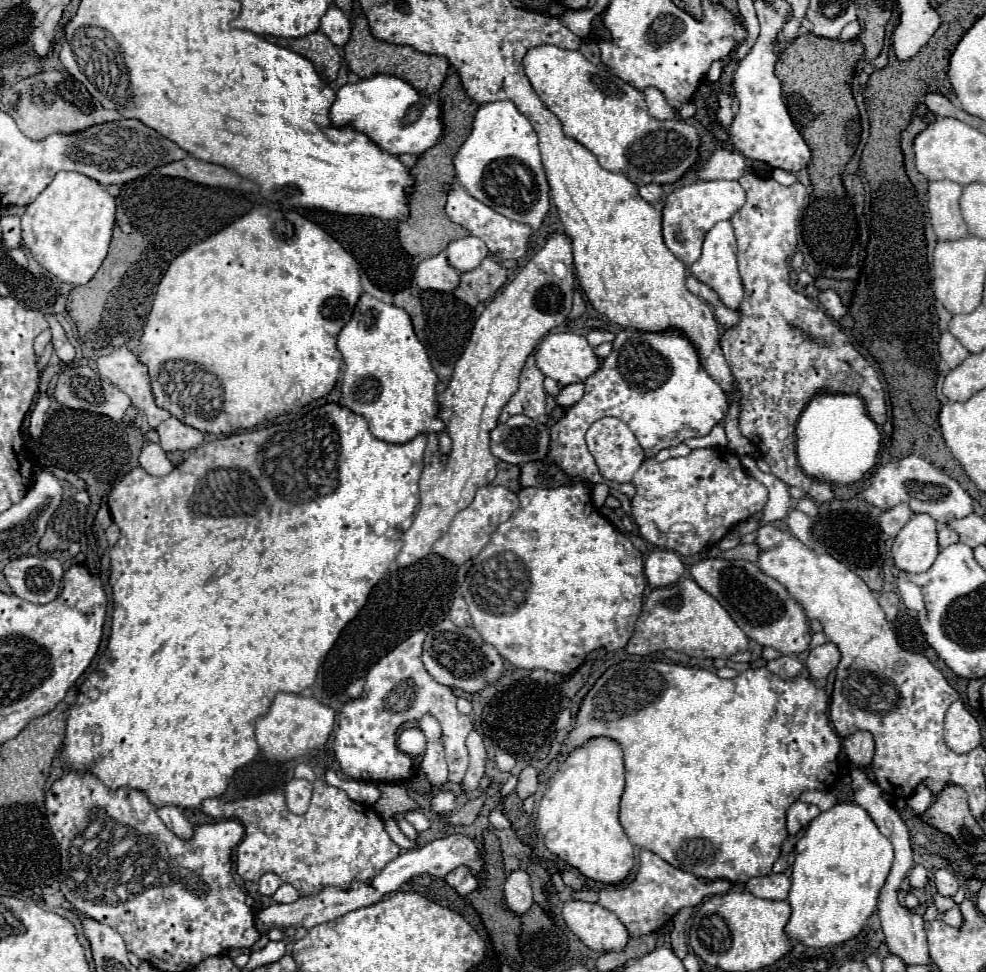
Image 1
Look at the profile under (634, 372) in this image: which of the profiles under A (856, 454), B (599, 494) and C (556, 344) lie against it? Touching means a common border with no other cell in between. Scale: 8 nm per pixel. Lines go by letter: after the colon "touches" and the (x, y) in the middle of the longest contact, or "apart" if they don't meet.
A: apart
B: touches (603, 483)
C: touches (595, 372)

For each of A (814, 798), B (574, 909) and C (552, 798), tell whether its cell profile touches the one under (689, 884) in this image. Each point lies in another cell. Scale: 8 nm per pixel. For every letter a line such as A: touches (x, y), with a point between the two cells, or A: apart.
A: apart
B: touches (616, 916)
C: touches (615, 883)

